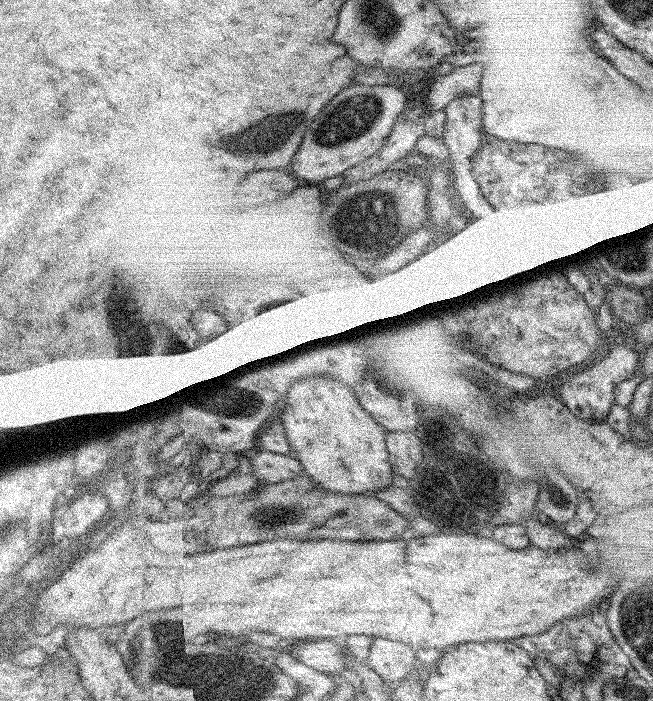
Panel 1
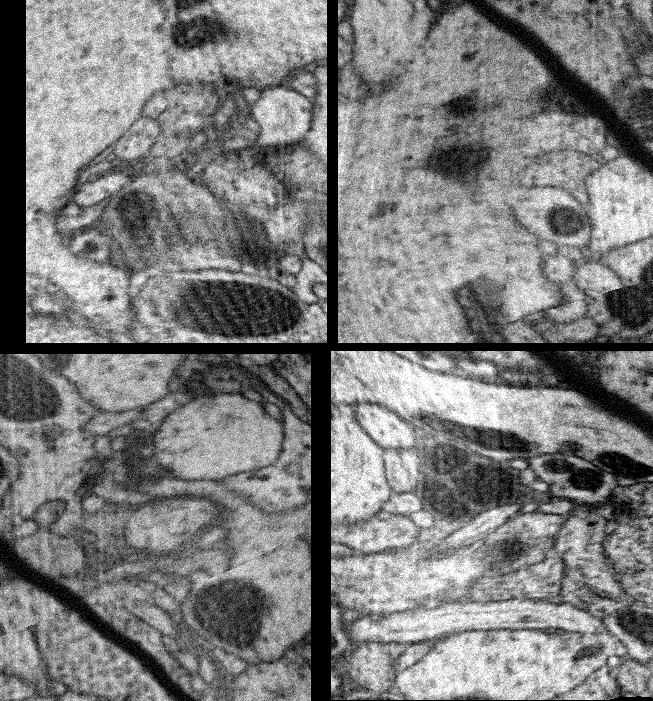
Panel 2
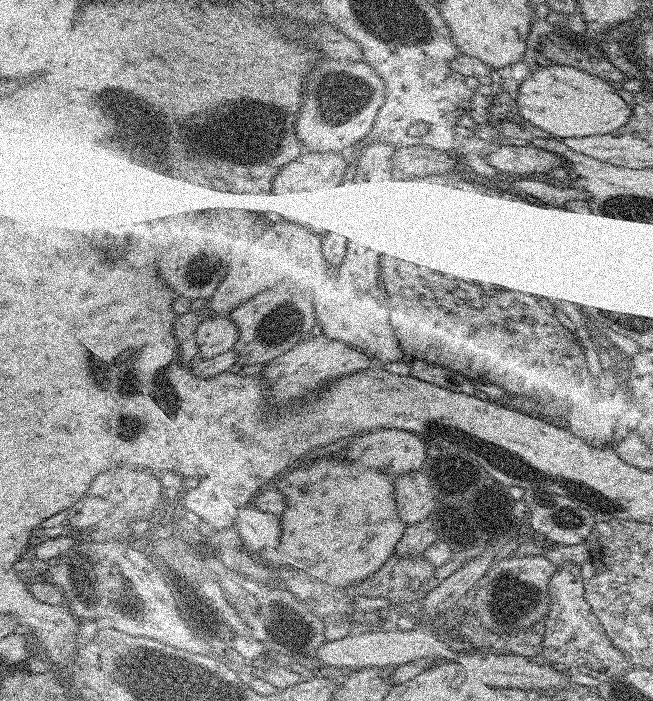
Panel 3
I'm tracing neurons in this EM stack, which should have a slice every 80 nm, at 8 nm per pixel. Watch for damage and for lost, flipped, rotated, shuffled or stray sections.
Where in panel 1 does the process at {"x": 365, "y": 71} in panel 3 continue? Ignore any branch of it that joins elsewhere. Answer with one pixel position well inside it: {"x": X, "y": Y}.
{"x": 350, "y": 127}

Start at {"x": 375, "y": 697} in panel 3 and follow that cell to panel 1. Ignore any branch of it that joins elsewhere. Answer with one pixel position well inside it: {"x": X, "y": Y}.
{"x": 391, "y": 661}

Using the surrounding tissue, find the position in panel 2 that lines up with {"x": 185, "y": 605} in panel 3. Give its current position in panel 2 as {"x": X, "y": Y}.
{"x": 242, "y": 232}

